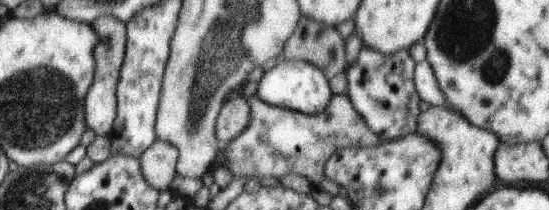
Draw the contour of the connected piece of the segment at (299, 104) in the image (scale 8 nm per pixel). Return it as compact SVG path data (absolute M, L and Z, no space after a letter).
M301 59L285 60L263 73L258 82L256 96L271 106L304 112L308 115L318 115L328 107L334 95L328 82L329 80L323 71L316 66Z

